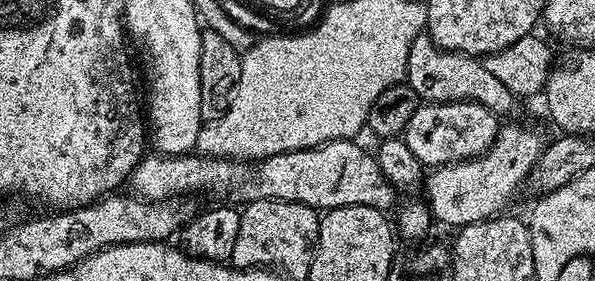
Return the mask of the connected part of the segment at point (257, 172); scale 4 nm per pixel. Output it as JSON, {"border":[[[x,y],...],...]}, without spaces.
{"border":[[[354,139],[334,140],[316,148],[273,154],[254,162],[224,160],[202,154],[147,154],[131,171],[129,188],[144,200],[169,200],[191,194],[187,192],[212,192],[215,196],[232,196],[243,206],[253,200],[285,200],[303,203],[316,210],[358,204],[373,206],[382,212],[394,209],[397,190],[383,177],[374,155],[355,143],[359,142]]]}

